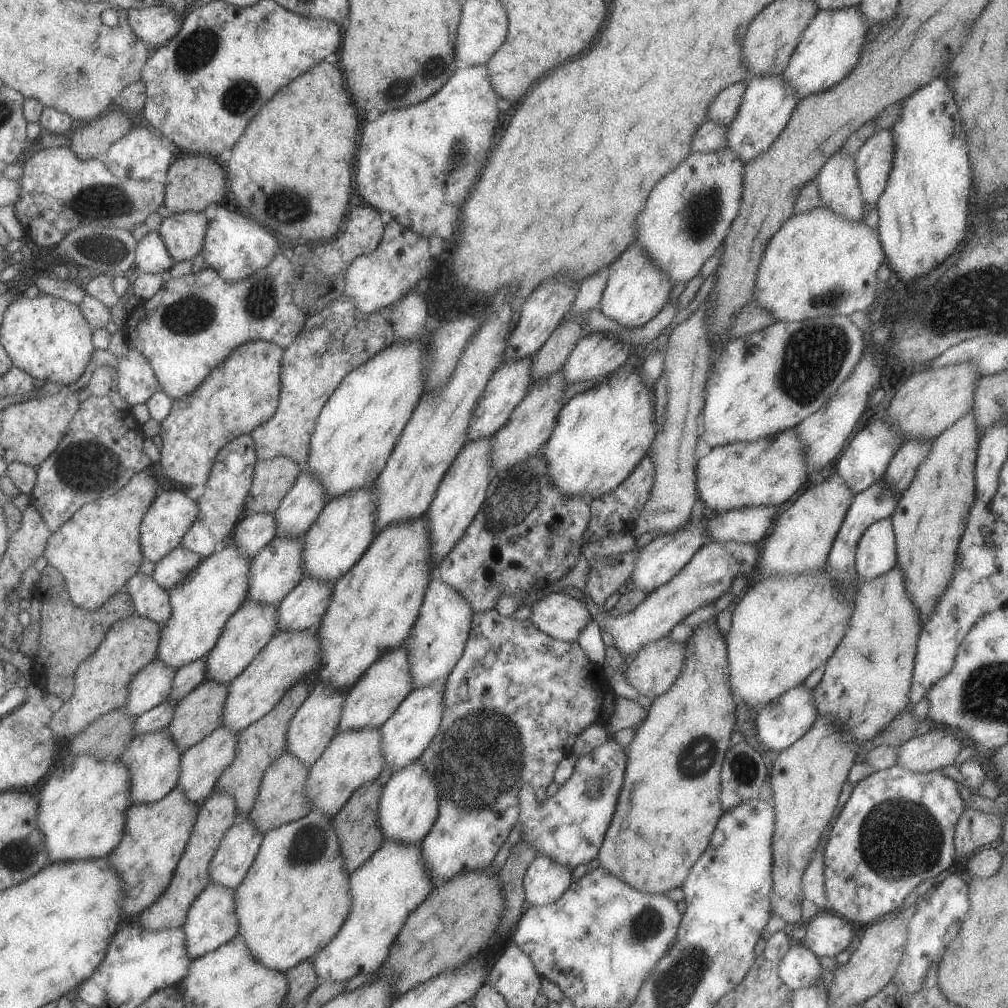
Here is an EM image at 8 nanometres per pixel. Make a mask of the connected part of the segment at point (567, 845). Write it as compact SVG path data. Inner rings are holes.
M611 735L591 753L578 758L571 777L563 785L560 785L555 796L547 797L543 803L537 799L532 785L524 785L519 790L519 822L523 828L520 840L531 842L538 855L546 855L561 865L568 865L572 870L578 864L584 864L597 858L598 850L600 850L618 804L626 767L627 750L624 750L619 745L617 738Z

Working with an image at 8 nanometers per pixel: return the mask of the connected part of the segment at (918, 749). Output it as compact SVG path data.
M934 729L899 747L897 764L917 773L927 773L954 764L962 748L962 742L955 735Z

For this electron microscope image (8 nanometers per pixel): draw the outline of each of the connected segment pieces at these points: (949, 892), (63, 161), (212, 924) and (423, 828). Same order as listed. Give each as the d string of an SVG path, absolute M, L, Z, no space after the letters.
M954 873L948 874L928 894L921 896L916 905L918 910L907 919L907 943L892 980L903 988L903 993L919 991L930 967L940 964L951 940L964 927L964 920L971 908L968 879Z
M50 147L35 153L23 166L20 182L20 198L15 204L17 217L24 227L24 236L43 249L54 248L66 233L76 229L78 225L98 225L132 232L165 203L165 185L162 178L148 181L121 179L112 174L100 158L82 160L71 147Z
M210 883L190 905L185 925L182 928L185 932L187 953L191 959L216 950L239 934L234 893L235 889Z
M421 758L395 770L383 786L379 802L378 822L385 840L410 844L422 842L438 818L440 798L439 784Z

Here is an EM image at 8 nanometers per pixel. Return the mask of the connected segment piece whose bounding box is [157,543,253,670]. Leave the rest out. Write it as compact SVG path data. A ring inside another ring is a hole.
M234 543L226 546L220 552L213 552L201 562L194 570L191 570L182 582L169 590L173 613L161 628L157 658L167 665L176 667L177 670L196 660L205 658L216 646L228 619L247 601L247 589L249 588L249 574L253 558L245 555Z

